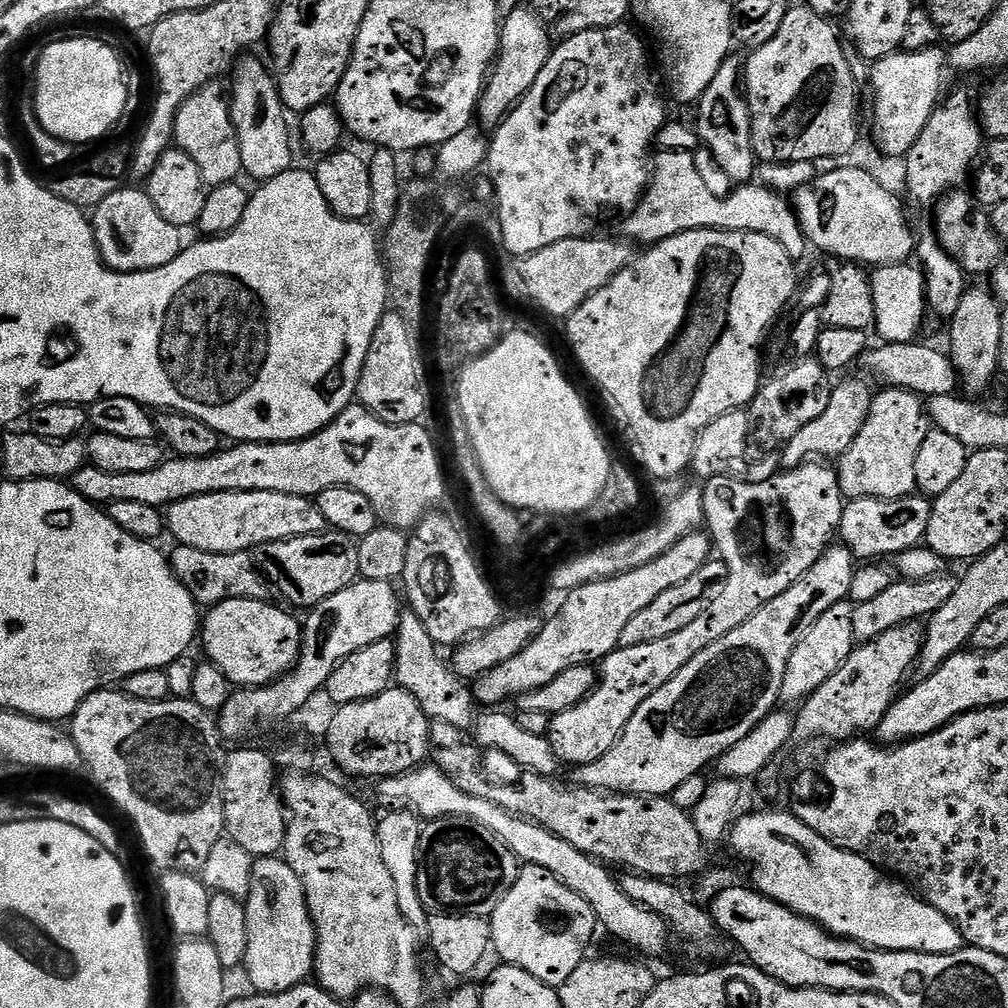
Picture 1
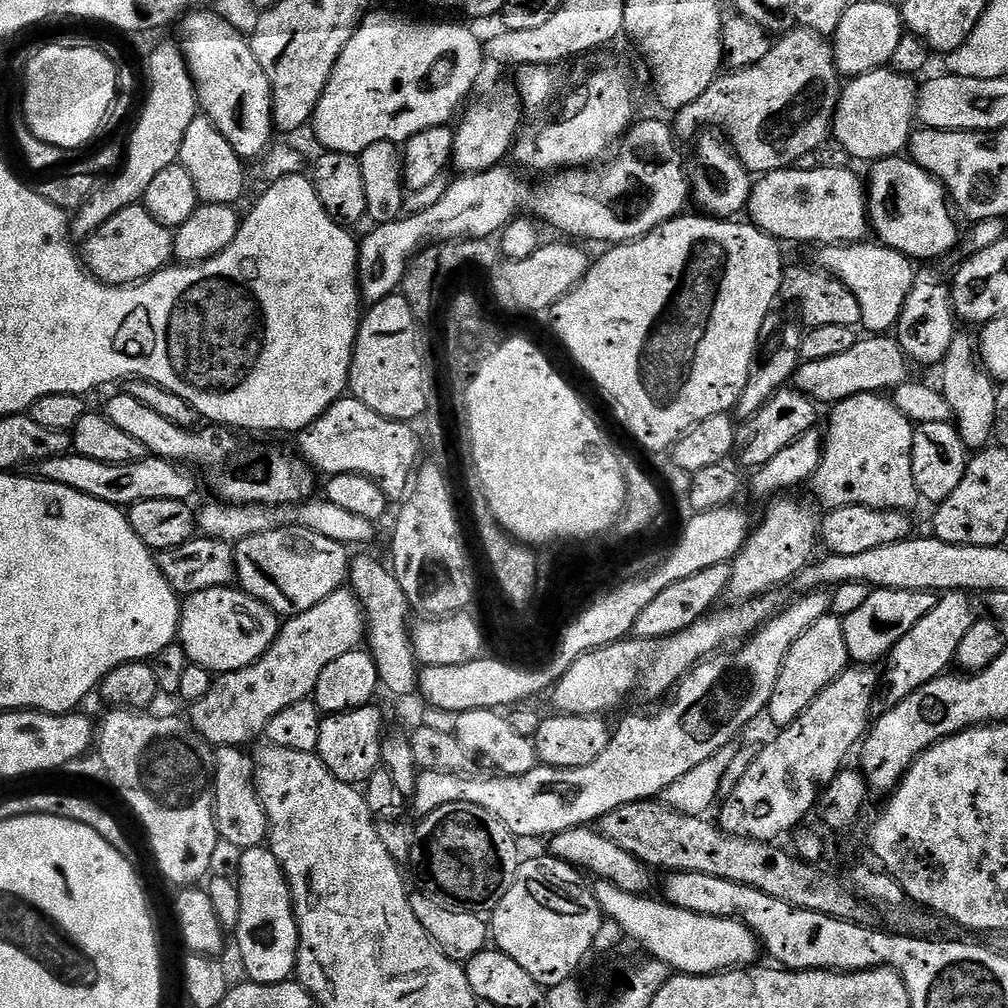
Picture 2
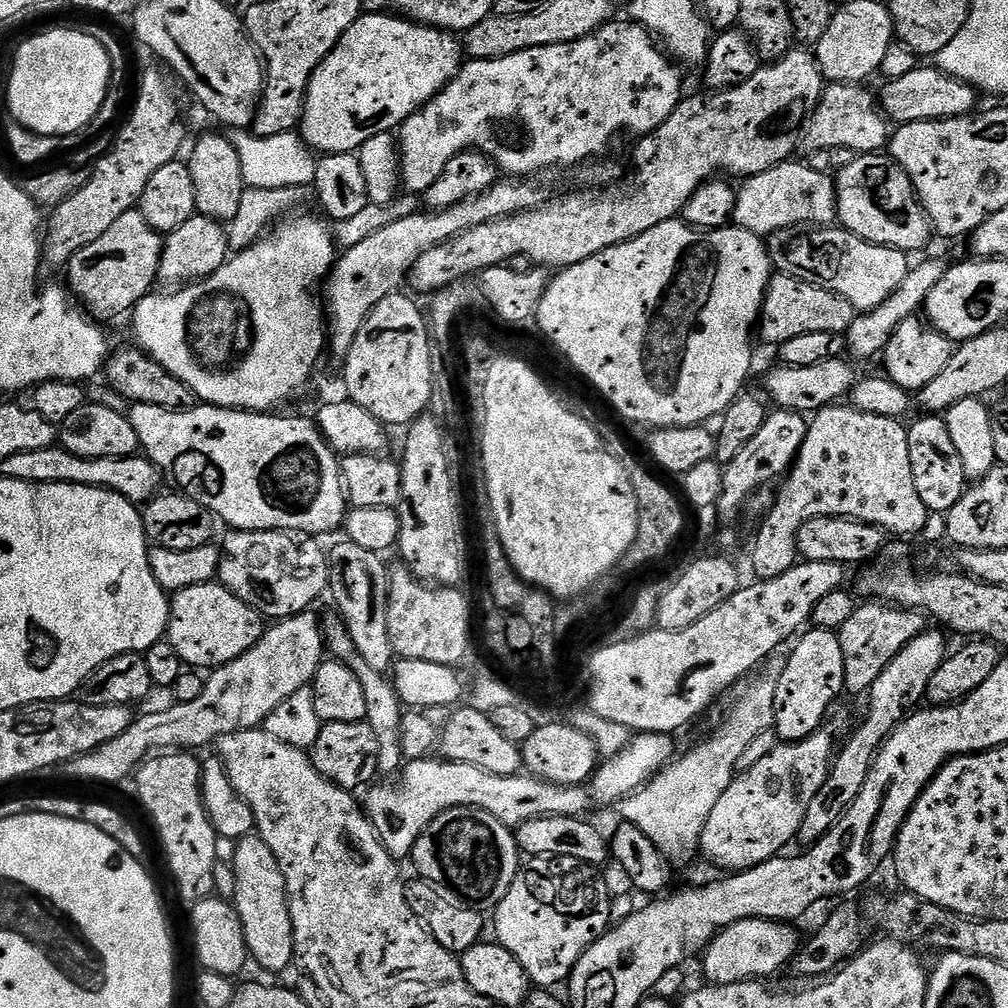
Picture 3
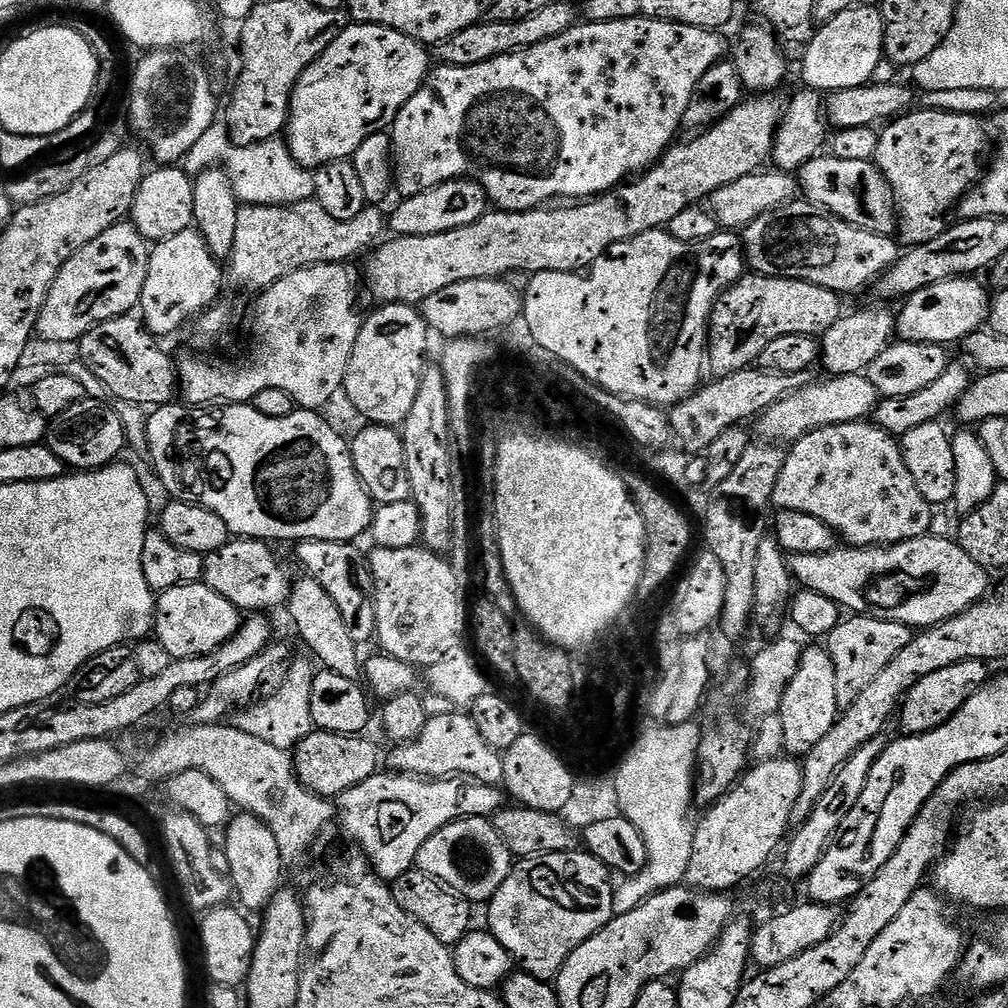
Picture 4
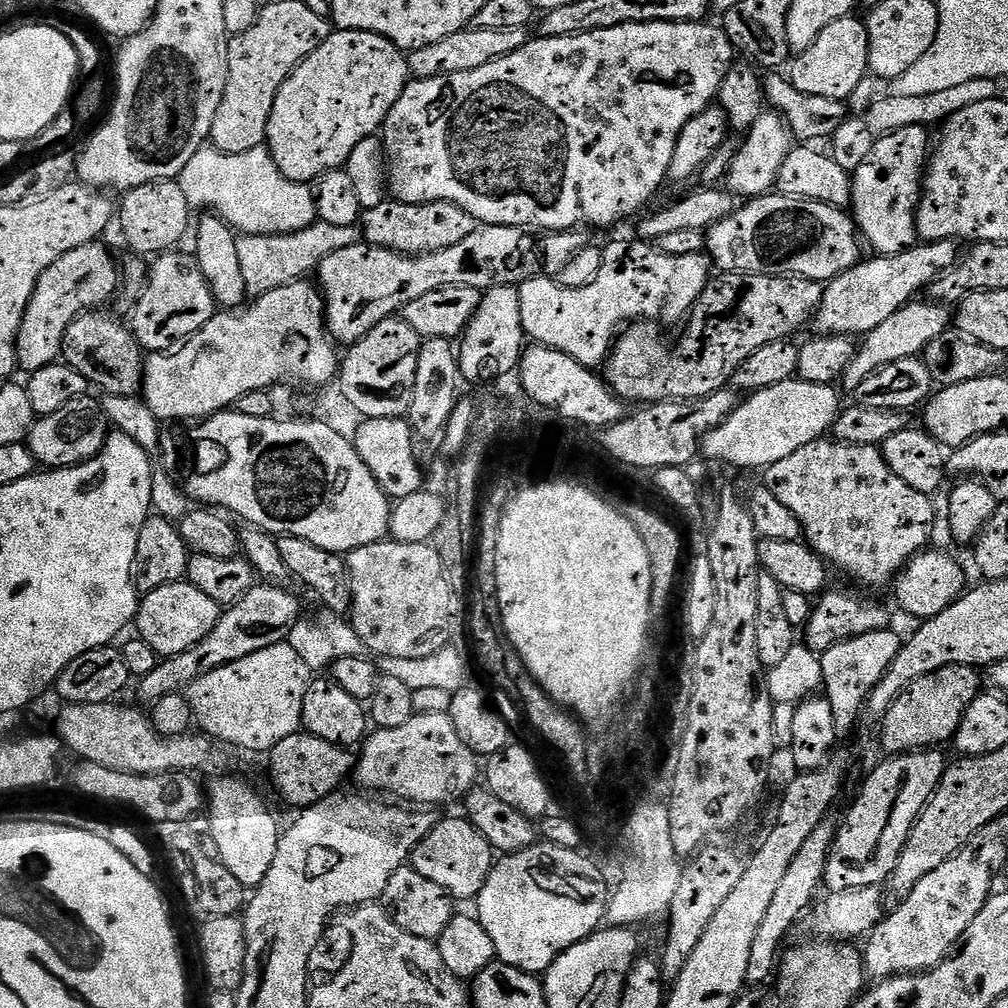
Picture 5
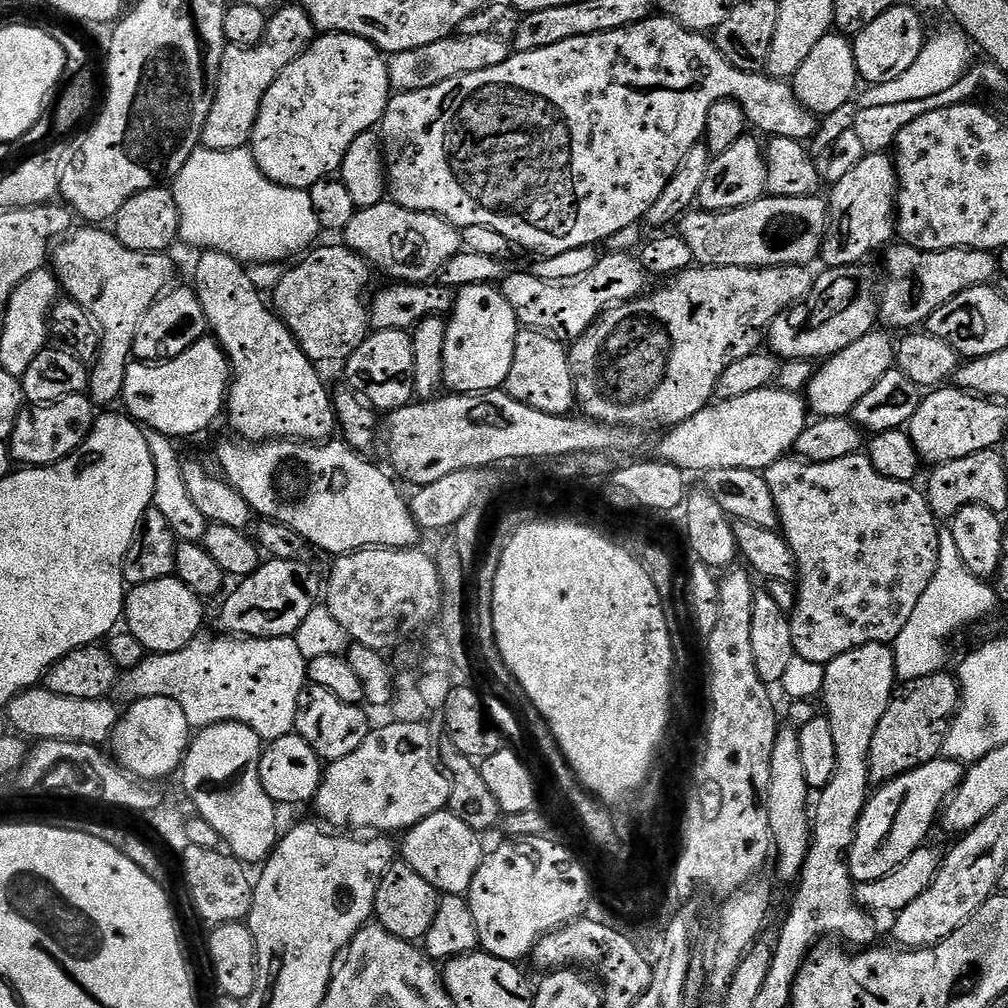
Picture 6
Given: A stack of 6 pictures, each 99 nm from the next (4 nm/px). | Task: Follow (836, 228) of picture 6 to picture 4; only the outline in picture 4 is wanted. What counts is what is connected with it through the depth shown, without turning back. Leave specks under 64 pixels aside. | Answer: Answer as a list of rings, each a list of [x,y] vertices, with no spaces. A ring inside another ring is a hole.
[[[925,107],[924,112],[916,111],[912,110],[896,117],[879,133],[874,159],[876,167],[892,187],[892,197],[896,199],[898,213],[898,240],[901,245],[908,248],[917,248],[934,242],[934,238],[944,233],[944,215],[959,205],[964,195],[972,191],[982,175],[980,159],[988,148],[988,136],[990,140],[989,129],[988,132],[984,129],[984,120],[980,116],[940,112],[929,107]]]

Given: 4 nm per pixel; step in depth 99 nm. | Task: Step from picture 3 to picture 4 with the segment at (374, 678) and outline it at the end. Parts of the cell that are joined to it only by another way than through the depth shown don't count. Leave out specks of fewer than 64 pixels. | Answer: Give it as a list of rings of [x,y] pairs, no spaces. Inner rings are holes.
[[[307,574],[301,575],[301,577],[300,581],[297,579],[295,583],[293,583],[292,592],[288,596],[288,603],[286,605],[286,613],[288,612],[289,618],[292,619],[292,624],[296,627],[296,632],[300,635],[301,642],[304,643],[305,646],[308,647],[322,663],[324,663],[321,665],[323,665],[327,671],[333,672],[334,674],[342,674],[342,678],[350,678],[351,680],[359,681],[362,676],[362,655],[360,656],[361,649],[354,642],[354,638],[350,638],[350,629],[347,628],[346,622],[342,619],[342,610],[338,610],[338,606],[334,603],[334,598],[330,598],[330,594],[326,594],[326,589],[324,589],[324,587],[322,587],[314,577]]]

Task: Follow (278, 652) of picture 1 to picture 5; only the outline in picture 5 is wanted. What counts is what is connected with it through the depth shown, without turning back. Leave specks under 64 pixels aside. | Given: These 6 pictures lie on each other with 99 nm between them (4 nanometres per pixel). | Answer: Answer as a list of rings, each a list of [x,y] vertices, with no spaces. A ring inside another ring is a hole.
[[[181,582],[170,586],[158,586],[158,590],[143,593],[136,610],[134,628],[137,628],[139,639],[150,642],[157,657],[173,656],[190,650],[202,638],[214,630],[222,611],[222,606],[210,598],[210,594],[202,594],[198,586]]]

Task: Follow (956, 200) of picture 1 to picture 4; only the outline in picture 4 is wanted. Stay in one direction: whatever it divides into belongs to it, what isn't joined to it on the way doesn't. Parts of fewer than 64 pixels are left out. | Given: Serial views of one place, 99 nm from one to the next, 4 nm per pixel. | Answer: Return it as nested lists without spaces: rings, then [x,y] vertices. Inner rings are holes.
[[[821,154],[806,162],[798,173],[798,184],[811,203],[840,220],[873,232],[879,236],[895,237],[898,232],[896,199],[892,197],[890,182],[871,160],[847,161],[833,154]]]

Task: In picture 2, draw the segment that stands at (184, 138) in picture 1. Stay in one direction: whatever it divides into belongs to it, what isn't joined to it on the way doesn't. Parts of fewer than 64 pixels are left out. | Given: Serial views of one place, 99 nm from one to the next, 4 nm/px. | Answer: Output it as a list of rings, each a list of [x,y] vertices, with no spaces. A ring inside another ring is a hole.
[[[198,114],[194,122],[190,122],[190,130],[186,130],[178,162],[188,171],[190,178],[194,178],[195,190],[201,202],[239,205],[239,200],[244,196],[245,161],[241,160],[234,146],[226,142],[209,116]]]

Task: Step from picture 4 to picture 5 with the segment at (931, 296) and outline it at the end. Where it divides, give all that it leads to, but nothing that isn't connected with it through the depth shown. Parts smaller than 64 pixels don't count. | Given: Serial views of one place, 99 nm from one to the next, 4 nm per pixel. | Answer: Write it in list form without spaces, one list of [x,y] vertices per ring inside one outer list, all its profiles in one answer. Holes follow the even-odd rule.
[[[913,302],[902,306],[898,310],[898,314],[890,314],[890,318],[886,318],[886,322],[882,322],[882,326],[878,326],[873,332],[869,332],[863,337],[862,343],[857,347],[855,358],[844,371],[842,384],[845,384],[849,390],[858,389],[862,386],[862,382],[866,382],[866,378],[873,376],[878,369],[898,362],[902,358],[920,356],[924,348],[930,346],[930,342],[934,342],[934,338],[949,331],[950,312],[944,309],[947,307],[943,303],[920,303]]]

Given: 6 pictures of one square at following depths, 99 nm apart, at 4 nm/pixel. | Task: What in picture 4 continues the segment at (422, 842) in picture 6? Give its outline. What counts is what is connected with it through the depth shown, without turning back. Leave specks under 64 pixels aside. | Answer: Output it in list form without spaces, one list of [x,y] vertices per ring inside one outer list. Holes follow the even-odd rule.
[[[462,816],[426,838],[422,850],[418,850],[415,867],[479,906],[491,900],[498,886],[506,882],[514,867],[514,857],[489,817]]]

